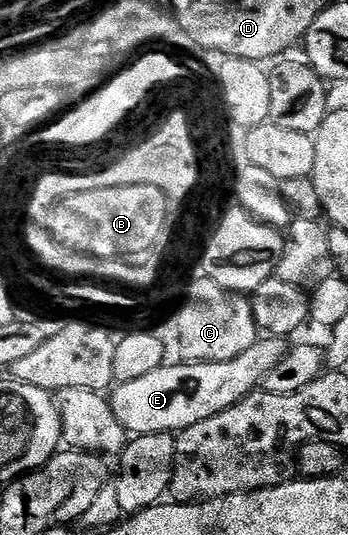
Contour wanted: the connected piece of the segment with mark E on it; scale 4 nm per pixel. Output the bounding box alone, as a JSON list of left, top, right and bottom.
[109,338,289,437]

